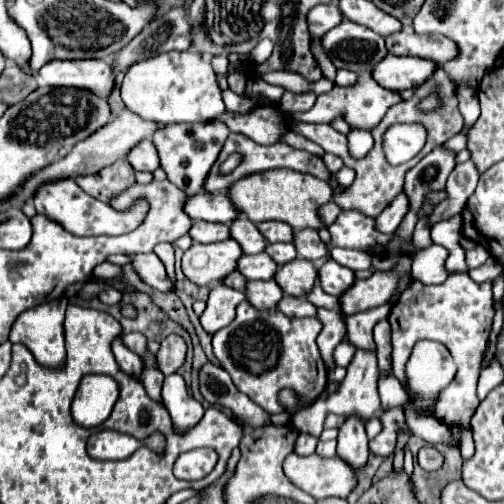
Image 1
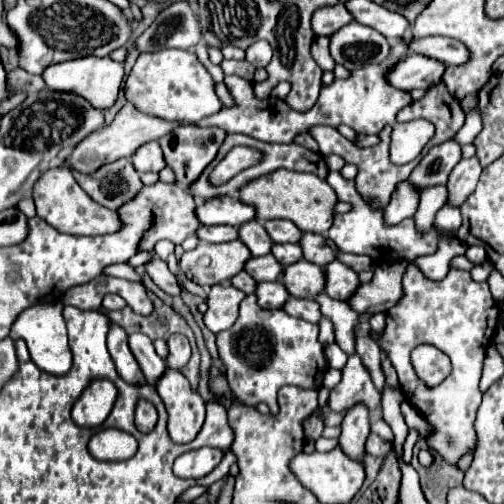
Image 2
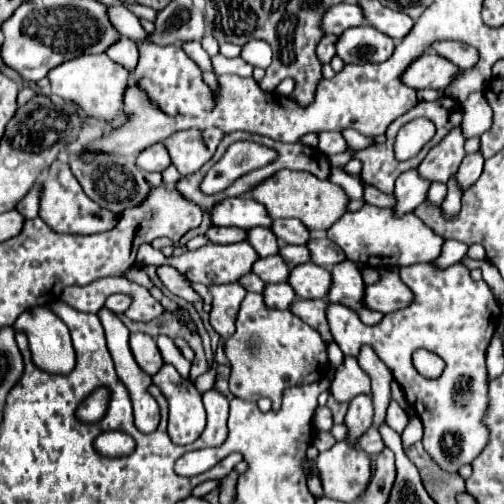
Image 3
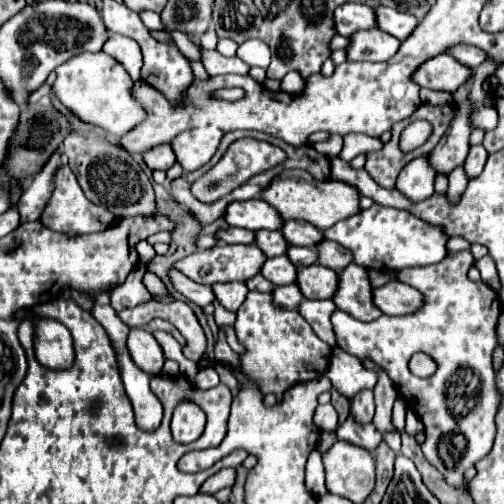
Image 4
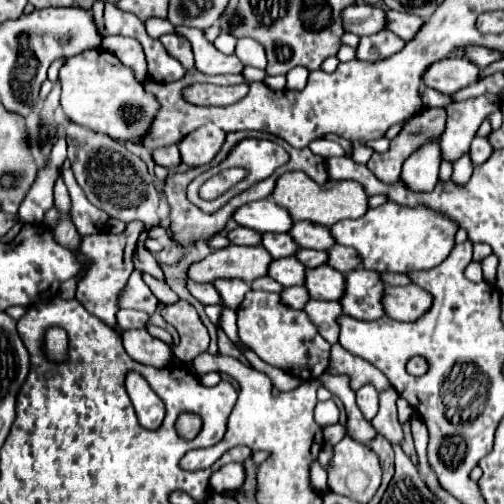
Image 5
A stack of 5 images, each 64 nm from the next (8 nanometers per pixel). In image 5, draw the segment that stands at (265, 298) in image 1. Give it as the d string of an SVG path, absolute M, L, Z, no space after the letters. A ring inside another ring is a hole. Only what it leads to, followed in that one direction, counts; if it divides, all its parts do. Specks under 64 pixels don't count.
M300 286L300 288L284 288L280 296L282 296L284 304L288 304L290 308L296 308L296 310L304 310L306 302L310 300L310 292L304 286Z

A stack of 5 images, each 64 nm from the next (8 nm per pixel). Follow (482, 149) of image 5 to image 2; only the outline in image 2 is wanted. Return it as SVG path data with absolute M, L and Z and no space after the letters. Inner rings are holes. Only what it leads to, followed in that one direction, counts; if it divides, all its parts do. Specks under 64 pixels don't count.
M476 156L460 160L448 180L448 192L450 192L448 200L452 200L452 204L462 204L468 198L468 194L474 192L480 172L482 172L482 166Z

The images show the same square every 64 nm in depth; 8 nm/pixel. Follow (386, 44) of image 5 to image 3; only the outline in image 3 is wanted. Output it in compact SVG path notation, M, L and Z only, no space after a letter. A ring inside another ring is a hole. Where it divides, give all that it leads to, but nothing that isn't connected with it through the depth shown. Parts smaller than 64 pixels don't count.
M372 26L350 28L340 36L336 44L336 54L344 60L344 64L368 64L368 62L384 62L394 54L396 42L378 32Z

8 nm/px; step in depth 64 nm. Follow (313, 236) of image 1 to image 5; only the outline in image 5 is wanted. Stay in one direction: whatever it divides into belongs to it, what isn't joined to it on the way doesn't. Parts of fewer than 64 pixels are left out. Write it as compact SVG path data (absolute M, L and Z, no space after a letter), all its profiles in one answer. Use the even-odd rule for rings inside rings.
M336 244L336 248L332 248L332 252L328 252L328 254L330 254L328 264L330 264L332 268L336 268L338 272L348 274L348 270L352 272L352 270L356 270L356 268L362 266L360 254L358 254L354 248L348 248L348 246L340 246L340 244Z

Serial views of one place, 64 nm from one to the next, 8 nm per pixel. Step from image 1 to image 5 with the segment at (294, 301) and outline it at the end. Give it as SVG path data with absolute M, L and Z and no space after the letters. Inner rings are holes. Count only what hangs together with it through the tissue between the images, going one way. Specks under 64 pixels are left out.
M310 300L304 308L308 316L312 316L312 322L320 328L320 334L330 342L338 342L340 326L338 318L342 316L342 304L340 302L324 302L324 300Z

